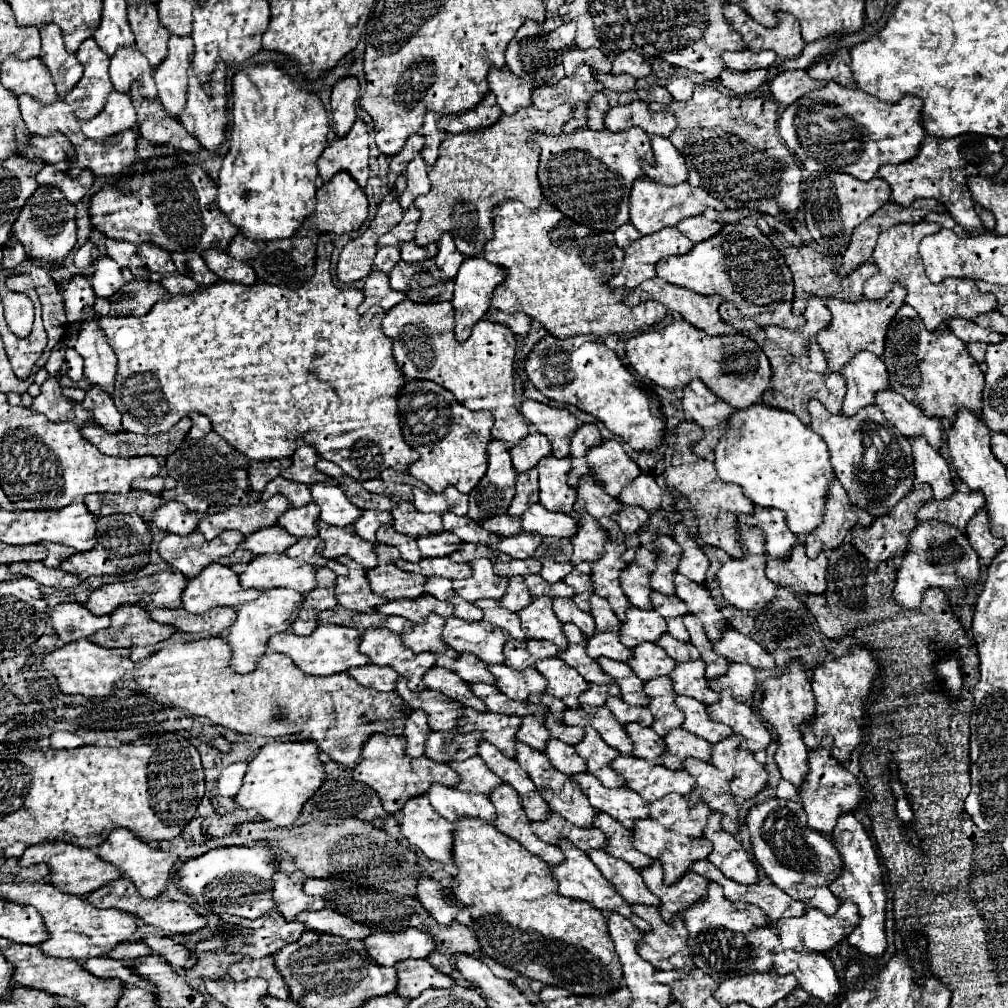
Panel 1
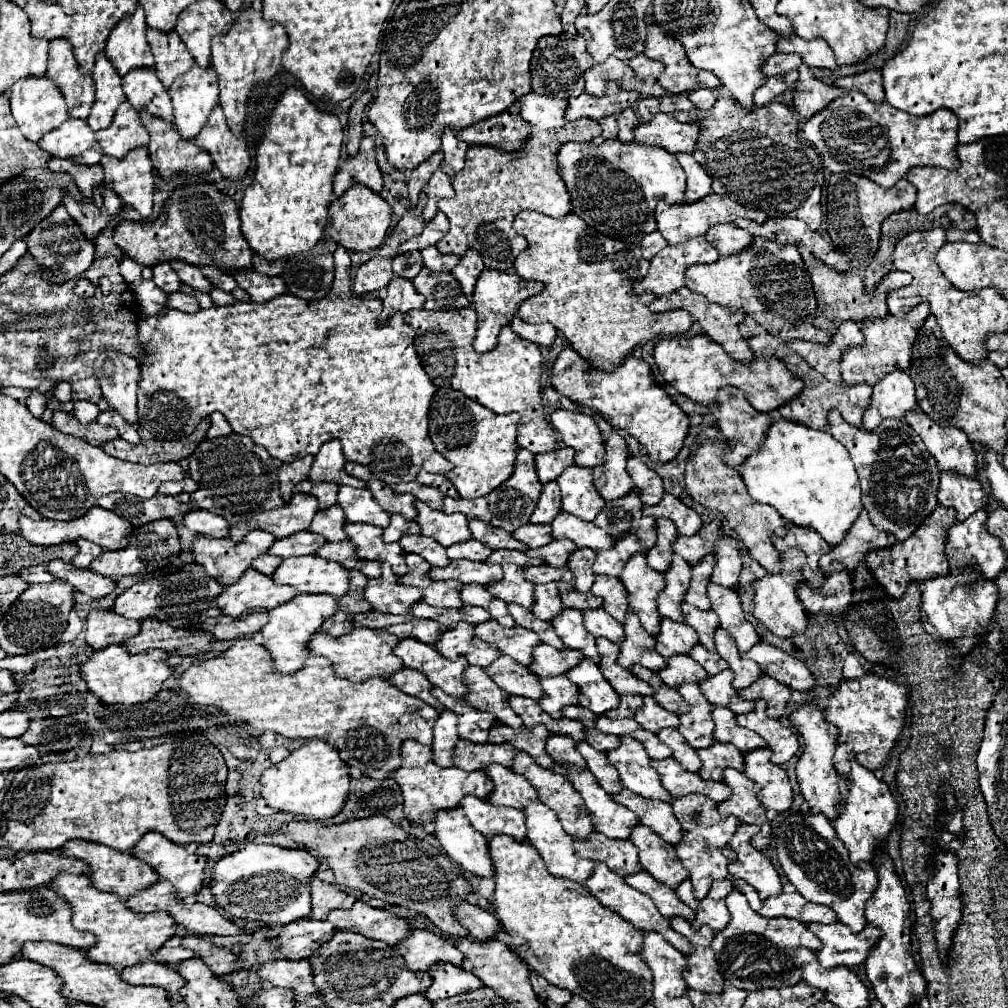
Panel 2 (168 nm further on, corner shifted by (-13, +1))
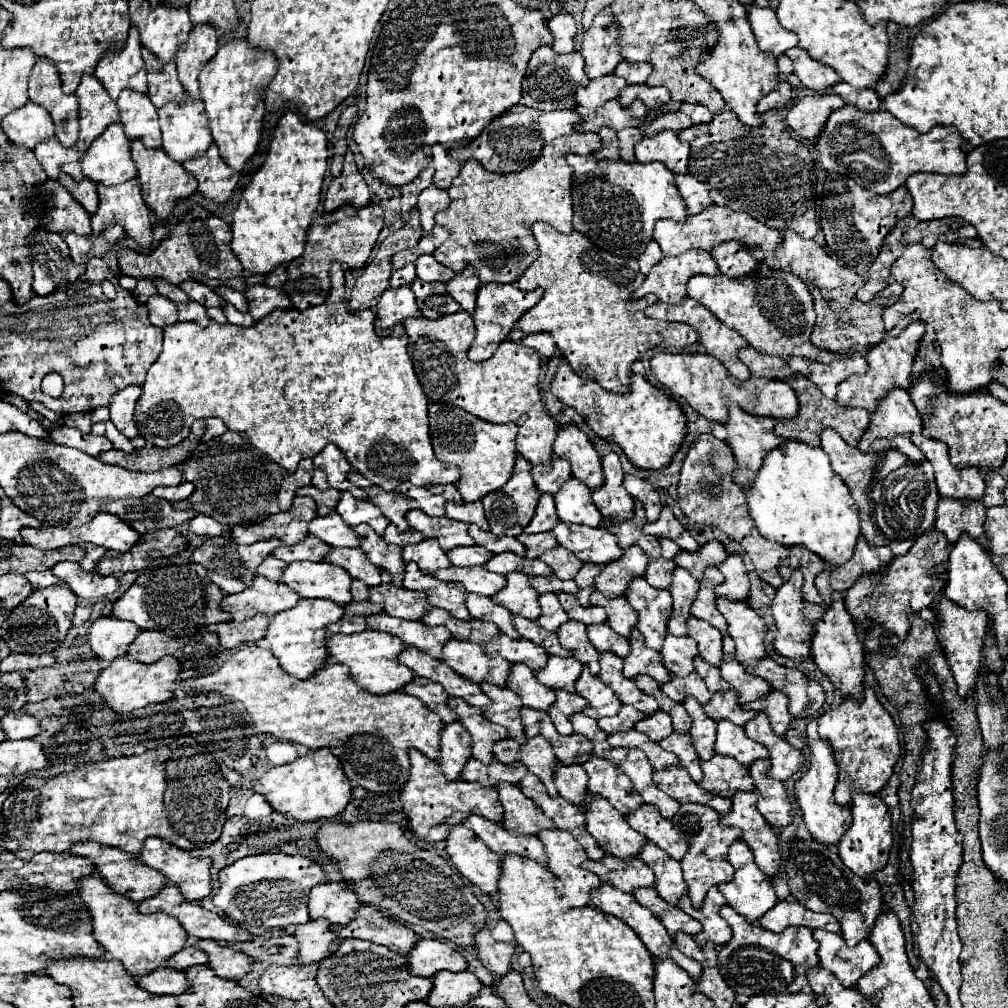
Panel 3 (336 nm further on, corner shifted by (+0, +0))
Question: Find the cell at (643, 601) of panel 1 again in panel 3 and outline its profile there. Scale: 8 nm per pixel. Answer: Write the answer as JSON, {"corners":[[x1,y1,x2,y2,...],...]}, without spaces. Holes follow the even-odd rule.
{"corners":[[682,568,674,570,674,580,670,586,670,594,674,600,674,614,668,622,668,632,672,636,686,636,688,634,686,620,692,616,690,608,698,596,698,590,700,590,700,582,696,578,692,578,690,572,686,572]]}

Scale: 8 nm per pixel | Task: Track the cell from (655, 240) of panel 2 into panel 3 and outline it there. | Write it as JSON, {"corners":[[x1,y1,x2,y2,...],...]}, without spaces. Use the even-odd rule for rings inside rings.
{"corners":[[650,242,650,246,646,248,646,252,638,258,638,264,640,264,642,274,648,274,652,270,652,266,656,266,662,258,664,258,664,254,662,254,660,246,656,242]]}

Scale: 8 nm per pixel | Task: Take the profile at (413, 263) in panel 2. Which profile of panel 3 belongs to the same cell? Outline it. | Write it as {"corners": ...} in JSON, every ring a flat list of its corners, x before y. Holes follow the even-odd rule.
{"corners":[[408,262,404,268,400,270,394,270,392,272,392,278,390,278,390,286,392,288,400,288,400,286,410,286,416,278,416,268,412,262]]}

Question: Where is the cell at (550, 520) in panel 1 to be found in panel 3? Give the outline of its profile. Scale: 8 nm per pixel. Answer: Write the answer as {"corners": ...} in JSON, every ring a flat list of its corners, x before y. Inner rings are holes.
{"corners":[[560,522,552,532,558,538,560,546,568,548,582,562,610,564,624,554,624,550,618,546,618,538,606,528,566,526]]}

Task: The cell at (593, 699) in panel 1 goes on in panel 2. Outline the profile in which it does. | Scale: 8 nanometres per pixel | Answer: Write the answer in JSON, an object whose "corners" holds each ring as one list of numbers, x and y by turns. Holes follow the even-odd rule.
{"corners":[[621,695,621,697,619,697,619,707,617,707,617,709,607,711,605,715,607,715,607,717,613,717,613,719,633,717,635,709,639,709,639,705,641,705,641,703,643,703,641,695]]}

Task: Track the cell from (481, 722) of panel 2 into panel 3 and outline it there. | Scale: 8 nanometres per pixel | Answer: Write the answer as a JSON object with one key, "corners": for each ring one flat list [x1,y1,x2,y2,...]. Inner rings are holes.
{"corners":[[450,698,450,708,460,716,460,722,472,734,474,758,484,762,484,764,490,764,494,760,492,746,496,742,508,738,508,730,504,726,500,726,500,724,494,724,494,722,486,720,482,716,482,710,468,706,464,700]]}

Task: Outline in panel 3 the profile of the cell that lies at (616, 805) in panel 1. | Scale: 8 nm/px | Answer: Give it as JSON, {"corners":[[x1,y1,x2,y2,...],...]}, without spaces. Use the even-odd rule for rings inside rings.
{"corners":[[644,804,642,810,636,810,634,814,630,814,628,824,636,832,644,834,652,844,656,844,666,854,670,854,674,860,682,860,684,854,688,852,688,842,680,838,678,830,670,820,664,820,660,816,656,806]]}

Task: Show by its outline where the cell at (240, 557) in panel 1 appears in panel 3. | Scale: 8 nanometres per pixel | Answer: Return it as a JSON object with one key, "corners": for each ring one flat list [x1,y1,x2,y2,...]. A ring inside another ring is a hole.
{"corners":[[270,556,270,558,266,558,266,562,262,562,262,566,258,568,258,574,264,576,264,578,268,578,268,580,280,580,286,566,288,564,284,564,282,560]]}

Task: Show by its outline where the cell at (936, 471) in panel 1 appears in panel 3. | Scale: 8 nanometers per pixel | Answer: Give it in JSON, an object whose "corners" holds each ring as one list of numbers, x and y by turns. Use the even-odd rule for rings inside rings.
{"corners":[[942,498,940,500,940,504,938,504,938,514,936,514,936,528,946,536,946,540,948,540,948,544,950,546,954,546,954,542,958,542,958,538,962,536,962,534,968,534,970,538,974,538,976,542,980,542,982,544,982,548,986,548,988,552,990,552,990,548,988,548,988,542,986,542,986,532,984,532,984,520,986,520,986,508,984,508,984,504,982,502,970,502,968,506,964,506,964,502,962,500,954,500,954,498]]}

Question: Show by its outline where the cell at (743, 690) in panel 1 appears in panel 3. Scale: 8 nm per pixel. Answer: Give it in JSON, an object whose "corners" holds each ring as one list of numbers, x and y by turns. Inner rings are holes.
{"corners":[[772,690,768,696,766,696,766,708,764,708,764,714,770,718,772,722,772,730,778,734,778,736,784,736,790,722,792,722,792,716,788,712,788,698,786,694,778,692,778,690]]}

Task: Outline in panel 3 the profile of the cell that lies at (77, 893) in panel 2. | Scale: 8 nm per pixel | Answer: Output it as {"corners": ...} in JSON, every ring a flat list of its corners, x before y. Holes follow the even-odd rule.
{"corners":[[94,874,80,882,80,898,86,902,94,920,94,938,124,964,126,972,140,978,164,966,164,962,186,946,188,934,180,922,168,914,140,914,138,904,114,892,102,876]]}

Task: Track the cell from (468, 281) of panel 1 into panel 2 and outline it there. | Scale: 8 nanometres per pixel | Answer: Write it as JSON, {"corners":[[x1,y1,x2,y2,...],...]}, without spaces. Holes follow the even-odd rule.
{"corners":[[485,269,475,283,473,301,471,301,471,305,475,305,475,311,477,311,477,335,475,335,475,343,473,343,475,351,485,353,487,349,493,349,497,335,499,335,499,329,503,325,511,323,519,303,525,301,527,297,539,293,539,289,543,289,543,285,539,285,537,281,527,281,527,279,519,277,517,273]]}

